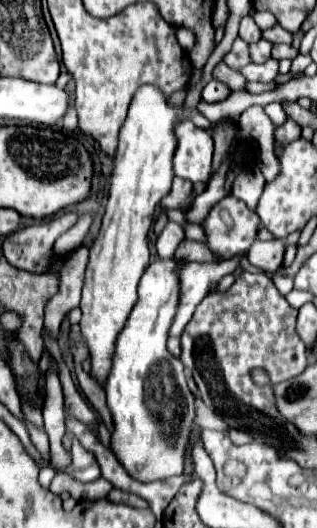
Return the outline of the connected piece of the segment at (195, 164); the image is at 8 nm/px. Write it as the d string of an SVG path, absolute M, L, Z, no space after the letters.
M185 122L185 136L179 138L173 172L179 178L189 182L203 182L211 172L211 156L213 156L213 140L209 132L193 126L193 122Z

